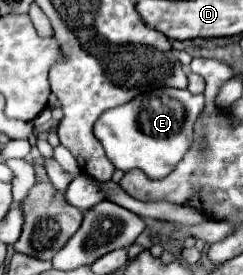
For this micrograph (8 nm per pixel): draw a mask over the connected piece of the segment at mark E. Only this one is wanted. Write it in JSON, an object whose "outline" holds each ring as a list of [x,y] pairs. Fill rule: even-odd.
{"outline":[[[163,88],[163,92],[139,94],[127,104],[103,112],[93,126],[93,134],[105,148],[107,158],[115,164],[115,168],[123,172],[139,168],[149,178],[165,178],[169,172],[175,170],[177,162],[185,156],[187,148],[191,146],[193,122],[201,110],[203,110],[203,94],[191,94],[189,90],[179,90],[179,88]]]}

